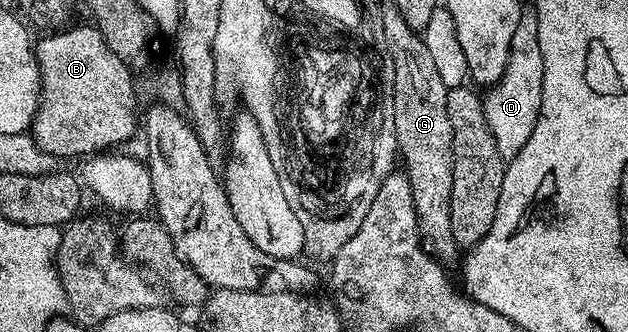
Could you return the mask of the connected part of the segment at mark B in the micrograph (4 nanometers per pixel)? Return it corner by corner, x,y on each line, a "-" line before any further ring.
94,24
88,26
75,26
72,30
67,30
64,34
59,32
47,32
43,39
34,43
36,64
39,66
39,107
35,113
35,121
32,122
30,135
34,138
37,148
45,152
50,158
62,160
62,158
79,158
84,156
94,156
100,152
108,151
110,148
119,148
124,144
130,143
136,137
135,134
135,83
136,79
131,74
125,63
121,62
120,57
115,56
110,51
109,45
102,38
102,33

